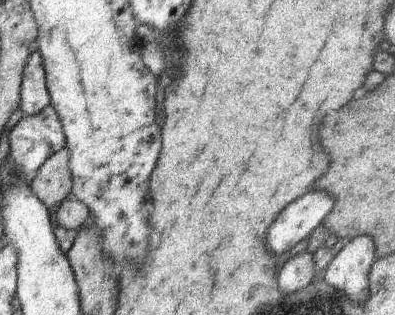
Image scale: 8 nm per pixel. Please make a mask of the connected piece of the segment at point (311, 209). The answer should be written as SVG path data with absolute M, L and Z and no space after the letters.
M312 191L296 199L280 213L268 231L268 249L282 255L322 225L334 206L334 199L324 191Z

